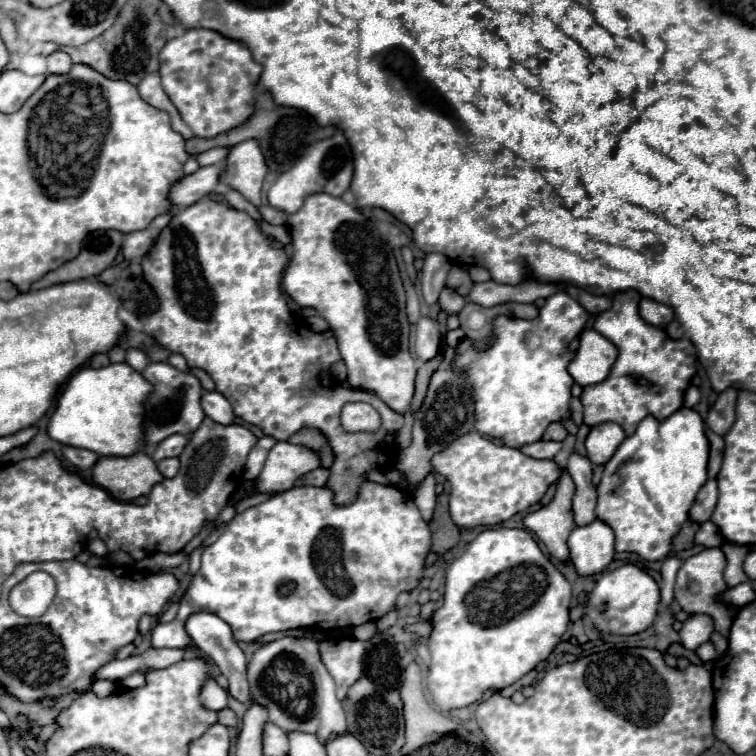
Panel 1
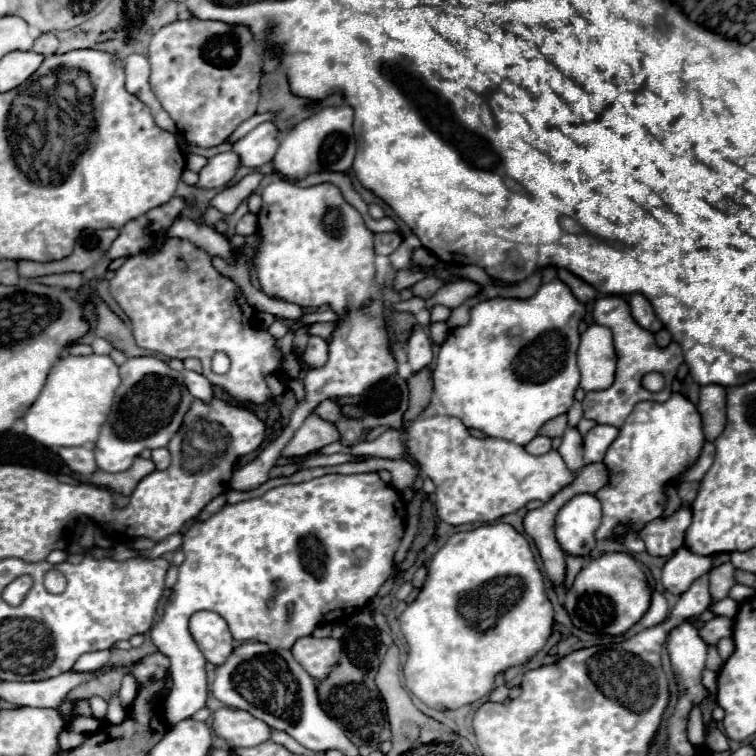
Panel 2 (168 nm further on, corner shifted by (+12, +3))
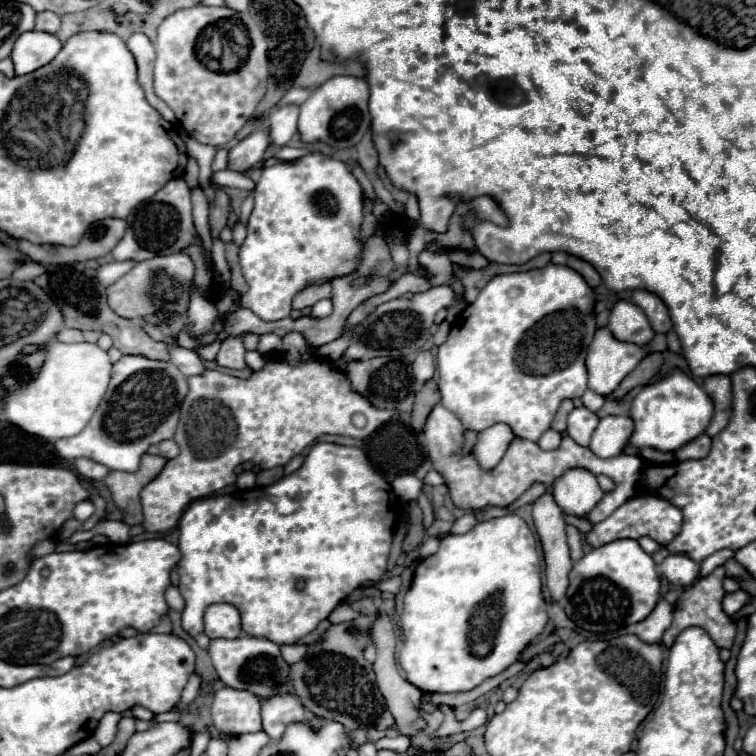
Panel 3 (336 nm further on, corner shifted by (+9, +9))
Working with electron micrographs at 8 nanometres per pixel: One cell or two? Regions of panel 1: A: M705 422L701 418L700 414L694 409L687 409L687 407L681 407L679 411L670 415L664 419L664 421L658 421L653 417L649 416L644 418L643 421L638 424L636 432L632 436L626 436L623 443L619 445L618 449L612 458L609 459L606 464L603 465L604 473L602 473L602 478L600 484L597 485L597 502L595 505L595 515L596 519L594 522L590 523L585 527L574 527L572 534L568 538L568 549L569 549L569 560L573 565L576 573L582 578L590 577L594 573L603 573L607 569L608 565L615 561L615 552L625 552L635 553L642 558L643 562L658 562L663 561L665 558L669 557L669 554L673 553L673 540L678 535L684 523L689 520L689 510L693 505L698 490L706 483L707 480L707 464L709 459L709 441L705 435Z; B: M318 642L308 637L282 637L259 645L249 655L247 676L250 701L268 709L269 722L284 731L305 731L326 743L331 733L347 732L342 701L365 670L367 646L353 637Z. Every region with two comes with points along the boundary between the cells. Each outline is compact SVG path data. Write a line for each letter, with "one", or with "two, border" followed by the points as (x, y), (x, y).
A: two, border (596, 519), (605, 522), (611, 528), (614, 535), (615, 551)
B: two, border (319, 642), (321, 662), (333, 678), (336, 687), (335, 695), (341, 702)

